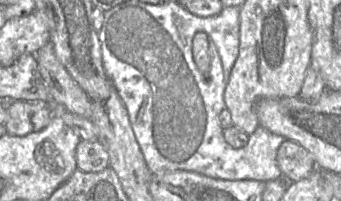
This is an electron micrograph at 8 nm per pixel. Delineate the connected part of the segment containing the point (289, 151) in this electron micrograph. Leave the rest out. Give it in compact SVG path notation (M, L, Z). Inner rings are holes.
M285 139L279 146L276 159L283 178L289 182L306 178L317 168L314 156L290 139Z

